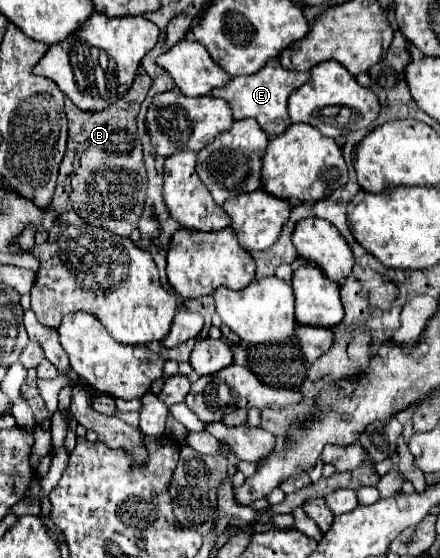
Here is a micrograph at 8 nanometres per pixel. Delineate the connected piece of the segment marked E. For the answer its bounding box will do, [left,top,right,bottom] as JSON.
[211,59,309,137]

